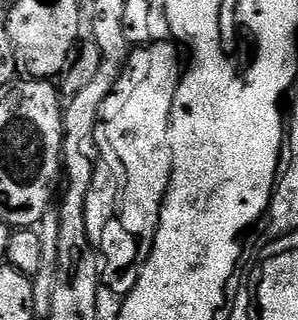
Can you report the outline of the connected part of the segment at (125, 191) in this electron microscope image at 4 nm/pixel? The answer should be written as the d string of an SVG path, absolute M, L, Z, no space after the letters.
M153 40L128 51L125 68L117 77L117 83L113 85L107 100L101 105L93 133L97 142L97 167L91 192L87 192L87 232L94 250L103 261L99 270L100 285L104 289L106 286L118 296L129 294L131 288L135 288L135 280L139 280L139 272L153 247L161 205L173 171L173 154L169 150L169 121L175 92L181 83L183 54L172 41L169 42Z

